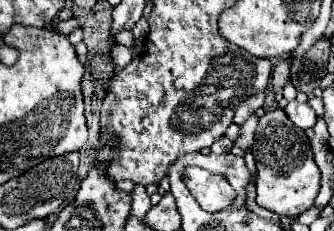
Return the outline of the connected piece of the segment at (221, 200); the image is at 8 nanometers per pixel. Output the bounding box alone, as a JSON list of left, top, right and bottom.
[183,167,235,213]

